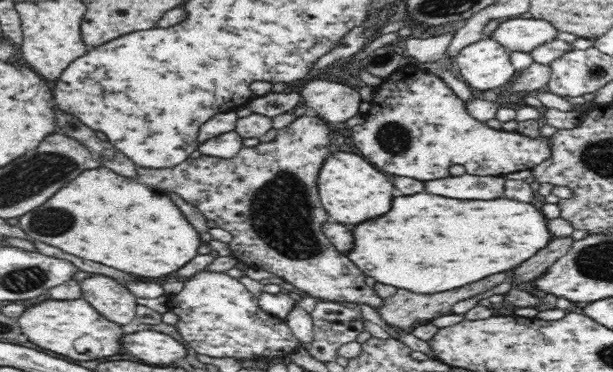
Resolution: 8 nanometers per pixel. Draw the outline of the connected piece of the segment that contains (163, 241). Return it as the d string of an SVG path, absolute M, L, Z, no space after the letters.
M106 168L85 170L84 174L61 188L44 204L19 217L18 226L22 235L32 242L45 242L78 258L100 262L136 277L163 278L184 268L198 254L198 247L202 244L199 232L168 196L138 184L132 178L118 176Z

